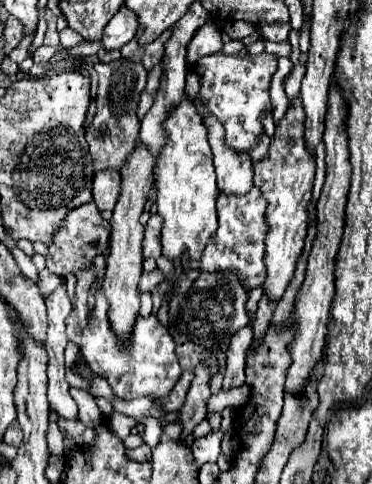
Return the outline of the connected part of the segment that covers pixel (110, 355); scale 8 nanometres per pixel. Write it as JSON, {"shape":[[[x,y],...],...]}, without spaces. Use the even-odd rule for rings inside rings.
{"shape":[[[103,255],[95,257],[95,263],[93,263],[91,269],[83,269],[83,273],[77,273],[75,305],[73,305],[71,315],[67,317],[67,337],[69,337],[69,341],[75,341],[79,345],[87,367],[95,375],[105,377],[117,397],[121,397],[121,399],[135,399],[135,397],[147,397],[147,395],[165,397],[181,375],[181,367],[179,367],[179,361],[177,361],[177,355],[175,355],[173,337],[167,333],[167,329],[159,323],[159,319],[155,315],[149,315],[147,319],[139,317],[137,325],[133,329],[131,351],[121,353],[117,349],[117,339],[111,333],[111,327],[109,327],[109,321],[107,321],[107,299],[103,297],[101,283],[99,283],[99,289],[95,293],[95,311],[89,317],[87,293],[89,293],[89,287],[93,283],[93,277],[101,279],[103,275],[105,275],[105,257]]]}

